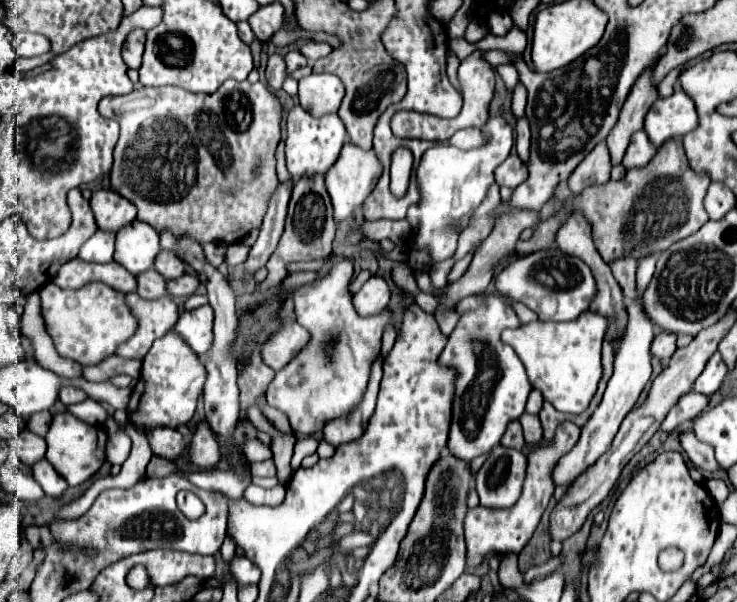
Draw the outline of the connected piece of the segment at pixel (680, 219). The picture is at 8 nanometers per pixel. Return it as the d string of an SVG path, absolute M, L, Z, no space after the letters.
M682 138L666 140L644 168L630 168L622 180L608 180L606 184L584 188L584 192L570 200L570 204L566 204L558 216L538 224L530 240L520 240L516 244L516 252L526 256L536 250L550 248L566 218L580 212L590 222L594 244L606 264L628 256L640 260L644 256L658 254L670 244L698 232L700 226L708 222L708 214L704 210L708 186L710 178L704 172L692 172L684 154Z

